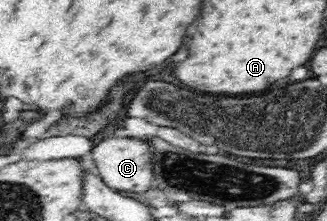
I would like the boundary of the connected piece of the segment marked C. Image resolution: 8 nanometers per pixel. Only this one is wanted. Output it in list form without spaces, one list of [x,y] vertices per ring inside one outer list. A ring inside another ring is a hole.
[[[109,136],[93,148],[92,158],[100,171],[105,184],[115,191],[129,192],[149,191],[153,178],[153,145],[152,140],[136,137]]]

